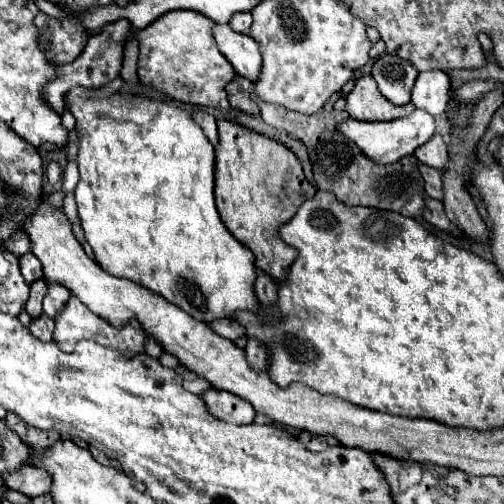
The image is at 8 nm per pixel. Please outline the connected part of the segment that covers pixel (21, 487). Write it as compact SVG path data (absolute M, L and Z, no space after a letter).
M23 466L11 474L3 474L3 480L7 484L7 488L13 488L29 498L35 498L35 496L41 496L41 494L47 494L51 490L51 484L53 484L53 478L47 470L39 468L39 466Z

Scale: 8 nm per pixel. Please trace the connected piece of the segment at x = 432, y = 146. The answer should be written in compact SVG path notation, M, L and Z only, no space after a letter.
M435 134L427 144L423 144L423 148L415 150L415 156L419 158L419 162L431 166L431 168L447 168L449 162L449 150L447 144L443 142L443 138L439 134Z

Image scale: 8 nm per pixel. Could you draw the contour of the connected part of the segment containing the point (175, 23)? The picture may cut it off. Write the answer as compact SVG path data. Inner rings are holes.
M173 10L161 16L151 28L135 32L139 40L139 80L151 84L167 98L197 104L215 106L219 110L229 110L225 86L235 80L237 72L229 60L215 46L213 38L215 22L195 10Z

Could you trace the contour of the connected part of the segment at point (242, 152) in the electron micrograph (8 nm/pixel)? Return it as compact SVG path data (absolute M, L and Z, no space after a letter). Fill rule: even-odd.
M225 118L217 120L219 126L219 144L215 146L215 202L217 210L221 214L221 220L225 222L227 230L245 244L255 254L255 266L271 274L277 282L287 276L287 268L293 264L297 252L289 244L285 244L277 230L281 224L285 224L289 218L295 216L297 208L303 204L303 200L311 198L317 188L305 178L299 158L281 142L263 136L247 126L241 126L237 122L229 122Z

